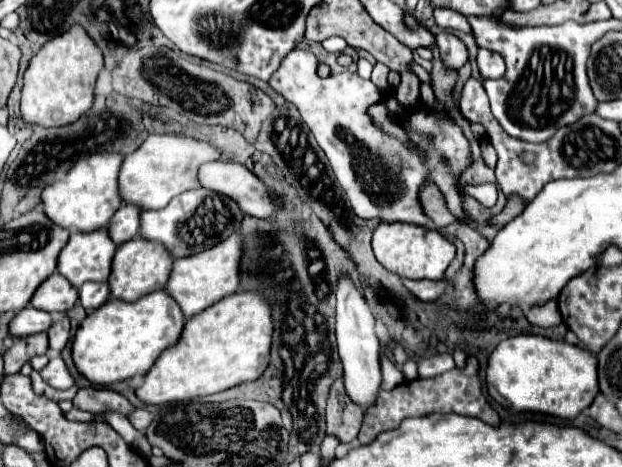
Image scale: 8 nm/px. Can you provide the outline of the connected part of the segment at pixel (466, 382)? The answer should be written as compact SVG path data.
M469 356L465 360L463 368L453 368L447 374L435 376L431 380L409 380L399 384L393 390L381 390L377 394L377 402L373 408L369 408L369 412L363 418L363 426L359 432L359 444L371 444L381 432L399 428L399 424L405 418L411 416L427 416L427 414L463 414L463 416L475 416L485 420L487 424L499 424L499 414L497 410L489 404L489 400L483 396L481 392L481 380L479 380L479 360L475 356Z

